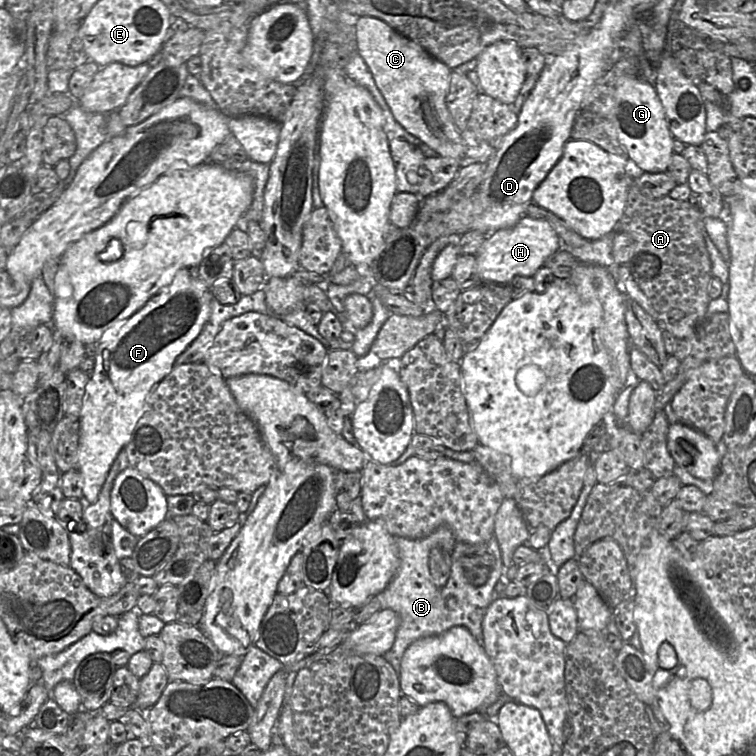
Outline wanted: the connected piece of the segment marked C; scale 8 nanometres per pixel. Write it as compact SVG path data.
M355 18L353 34L355 50L371 72L395 120L438 156L453 158L461 167L466 166L466 146L445 102L451 69L377 18Z

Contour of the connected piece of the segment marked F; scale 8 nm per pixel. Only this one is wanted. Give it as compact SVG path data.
M194 269L179 270L169 286L154 295L139 311L108 328L101 336L79 415L80 437L78 471L82 477L83 496L89 504L98 500L108 472L119 452L129 443L142 417L146 402L161 380L167 376L176 358L197 338L211 313L211 291L197 278Z

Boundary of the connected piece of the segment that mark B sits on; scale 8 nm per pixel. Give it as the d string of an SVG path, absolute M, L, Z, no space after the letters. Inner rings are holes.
M441 525L435 529L430 535L420 539L409 539L405 537L395 537L400 565L398 571L388 586L377 595L382 609L392 609L400 616L400 625L396 633L393 646L384 654L384 658L399 674L401 660L406 649L414 641L441 634L454 626L466 627L477 642L483 646L482 622L487 607L493 601L493 589L496 582L499 580L503 571L503 563L500 547L496 537L492 537L487 544L469 544L456 541L453 531L447 525ZM433 547L440 547L451 553L451 571L449 579L444 587L437 587L433 582L429 572L429 553ZM480 553L489 553L495 558L495 563L490 569L490 574L487 581L481 586L472 585L465 574L465 569L460 564L460 559L467 555L477 555Z

